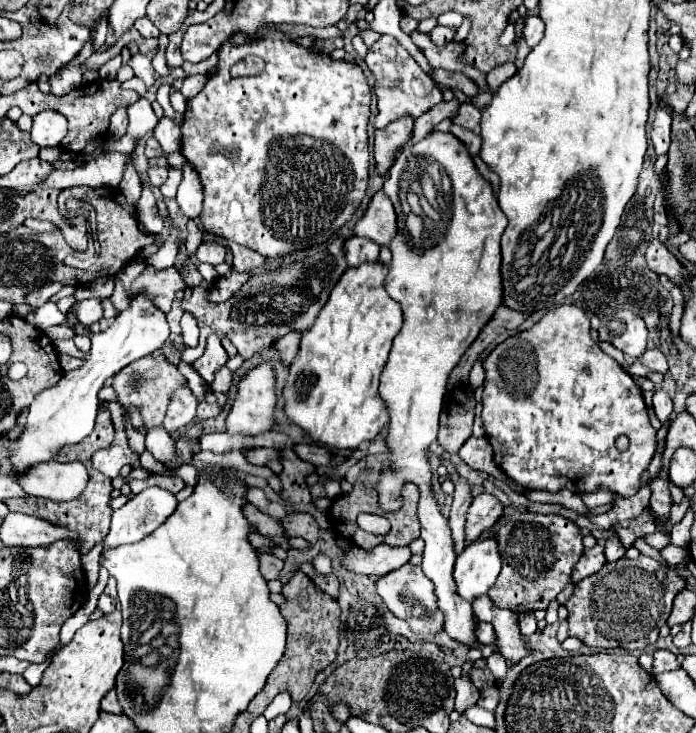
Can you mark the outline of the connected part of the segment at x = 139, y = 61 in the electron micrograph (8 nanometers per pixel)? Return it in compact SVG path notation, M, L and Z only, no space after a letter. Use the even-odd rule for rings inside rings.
M136 53L136 55L132 55L132 59L128 61L128 65L134 69L134 75L140 77L148 87L156 81L154 69L152 69L152 65L150 65L150 55Z

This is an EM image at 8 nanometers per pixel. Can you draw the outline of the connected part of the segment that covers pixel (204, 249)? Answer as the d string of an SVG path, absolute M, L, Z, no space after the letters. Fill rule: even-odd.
M202 243L196 251L196 257L200 263L210 263L210 265L220 265L226 259L226 249L222 245L214 243Z

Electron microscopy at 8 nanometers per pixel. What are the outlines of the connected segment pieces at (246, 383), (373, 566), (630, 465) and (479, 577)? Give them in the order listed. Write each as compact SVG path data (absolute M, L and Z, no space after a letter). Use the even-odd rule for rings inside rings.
M270 361L254 367L236 383L236 399L226 419L226 433L228 435L258 435L272 431L276 421L276 373Z
M386 543L374 547L372 551L354 547L344 555L344 565L348 565L348 569L354 573L380 577L408 563L410 555L412 553L408 547L390 547Z
M560 305L548 311L530 329L496 345L482 365L486 373L482 421L486 439L494 449L494 461L506 475L514 477L526 489L548 489L552 493L564 487L570 487L574 493L606 487L620 497L630 497L638 491L640 473L648 467L656 451L656 429L648 421L640 387L592 339L590 319L582 309ZM620 435L628 435L630 439L630 447L624 453L614 445Z
M494 539L470 543L466 551L456 557L454 565L454 581L458 587L458 595L468 603L474 603L496 583L500 567L502 559Z

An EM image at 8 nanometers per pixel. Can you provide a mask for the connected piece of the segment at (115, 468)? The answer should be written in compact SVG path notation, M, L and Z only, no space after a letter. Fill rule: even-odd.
M104 401L102 407L106 407L110 411L110 415L112 415L116 437L114 437L110 447L98 449L92 455L92 465L98 471L102 471L106 477L114 479L124 465L134 465L138 461L138 455L134 451L130 451L130 447L128 447L128 439L126 439L124 425L122 425L122 409L118 407L118 403Z

